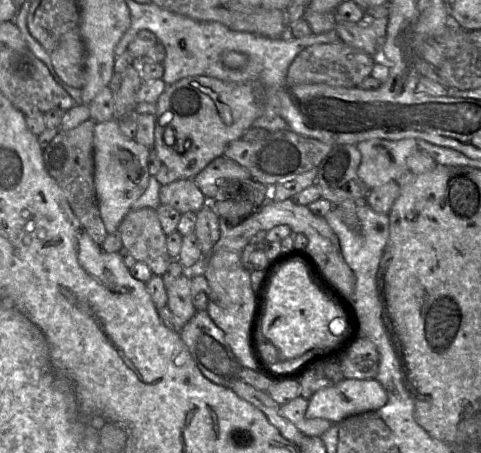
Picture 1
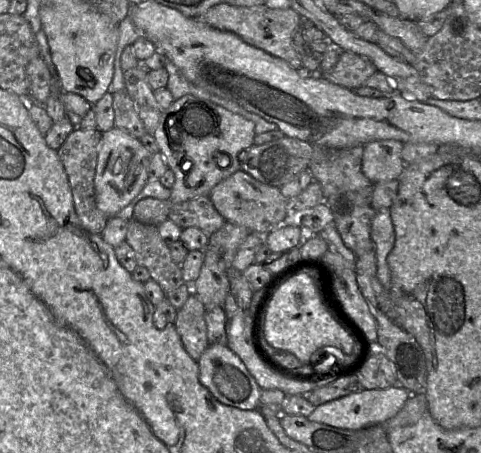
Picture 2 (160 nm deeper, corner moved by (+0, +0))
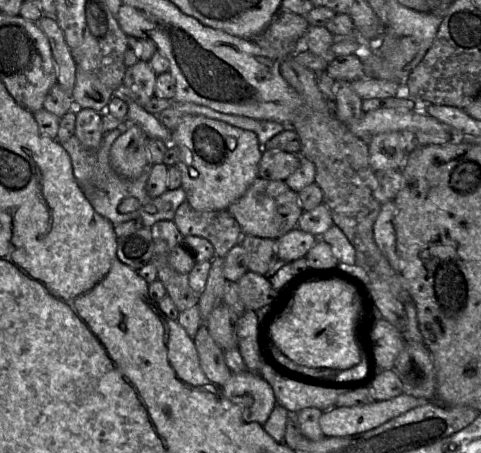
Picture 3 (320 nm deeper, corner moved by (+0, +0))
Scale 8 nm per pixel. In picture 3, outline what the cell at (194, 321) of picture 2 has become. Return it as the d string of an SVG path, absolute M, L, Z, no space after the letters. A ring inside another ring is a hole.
M205 323L199 327L193 341L204 374L211 382L222 387L230 378L232 371L225 362L224 351L210 336Z

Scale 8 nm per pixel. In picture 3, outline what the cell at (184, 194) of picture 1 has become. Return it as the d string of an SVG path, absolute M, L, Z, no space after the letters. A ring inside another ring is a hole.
M187 201L178 207L173 222L184 237L198 236L208 240L214 247L216 257L220 258L225 258L243 237L239 223L227 210L197 211Z

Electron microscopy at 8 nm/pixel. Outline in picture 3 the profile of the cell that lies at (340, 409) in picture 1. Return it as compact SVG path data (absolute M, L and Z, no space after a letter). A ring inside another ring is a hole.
M402 394L390 400L355 407L332 407L323 411L319 423L326 437L345 437L363 433L416 407L436 399Z

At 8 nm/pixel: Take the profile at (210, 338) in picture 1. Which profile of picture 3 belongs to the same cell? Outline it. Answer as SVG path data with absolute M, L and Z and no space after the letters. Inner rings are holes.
M248 370L232 373L221 391L241 408L246 423L264 425L277 405L272 387L259 374Z

